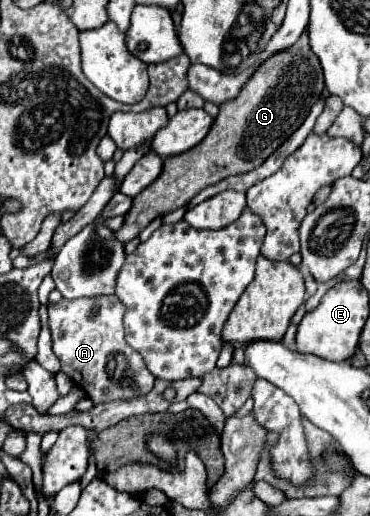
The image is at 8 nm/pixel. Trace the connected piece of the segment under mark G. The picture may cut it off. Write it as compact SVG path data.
M305 32L291 48L287 48L287 52L267 60L249 78L237 98L219 106L219 116L203 142L191 148L191 152L165 158L163 172L153 184L135 196L131 210L125 214L123 226L115 232L115 238L121 244L127 244L129 240L137 238L149 222L185 206L203 188L227 176L255 170L303 124L323 88L323 70L319 68L319 60L315 60L307 48Z

